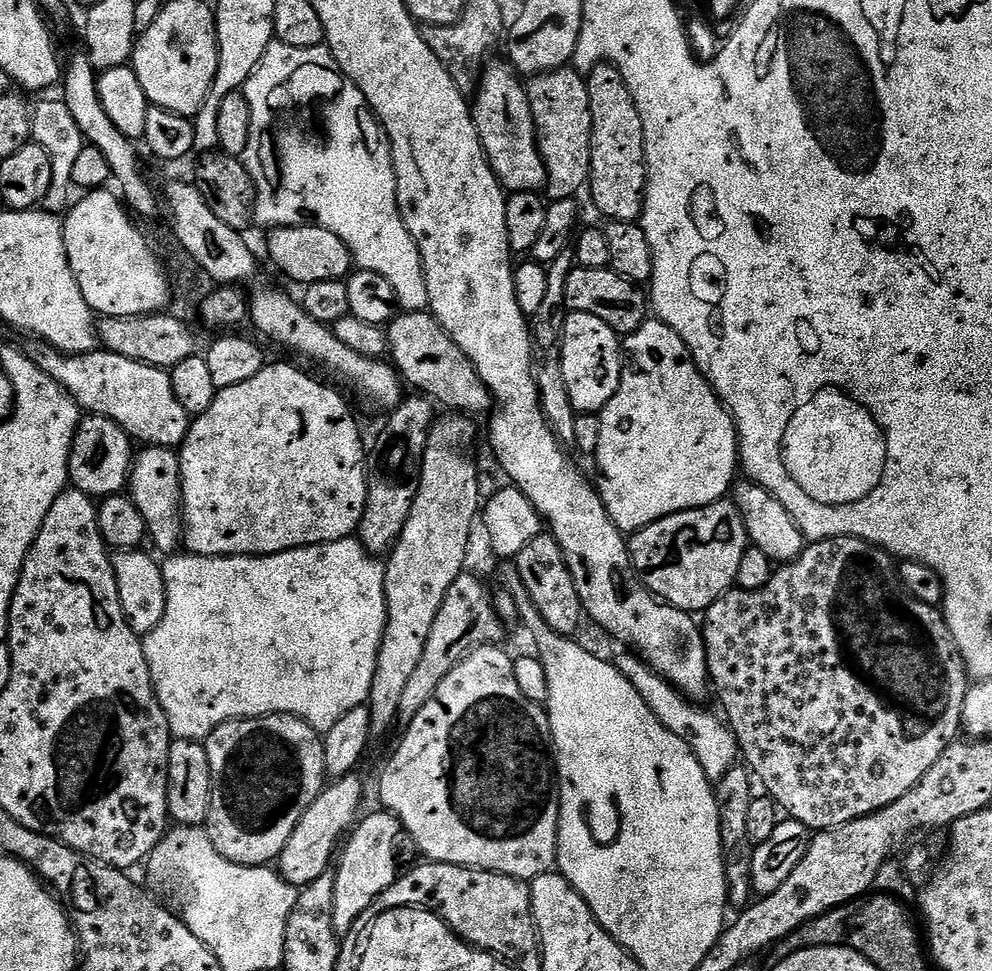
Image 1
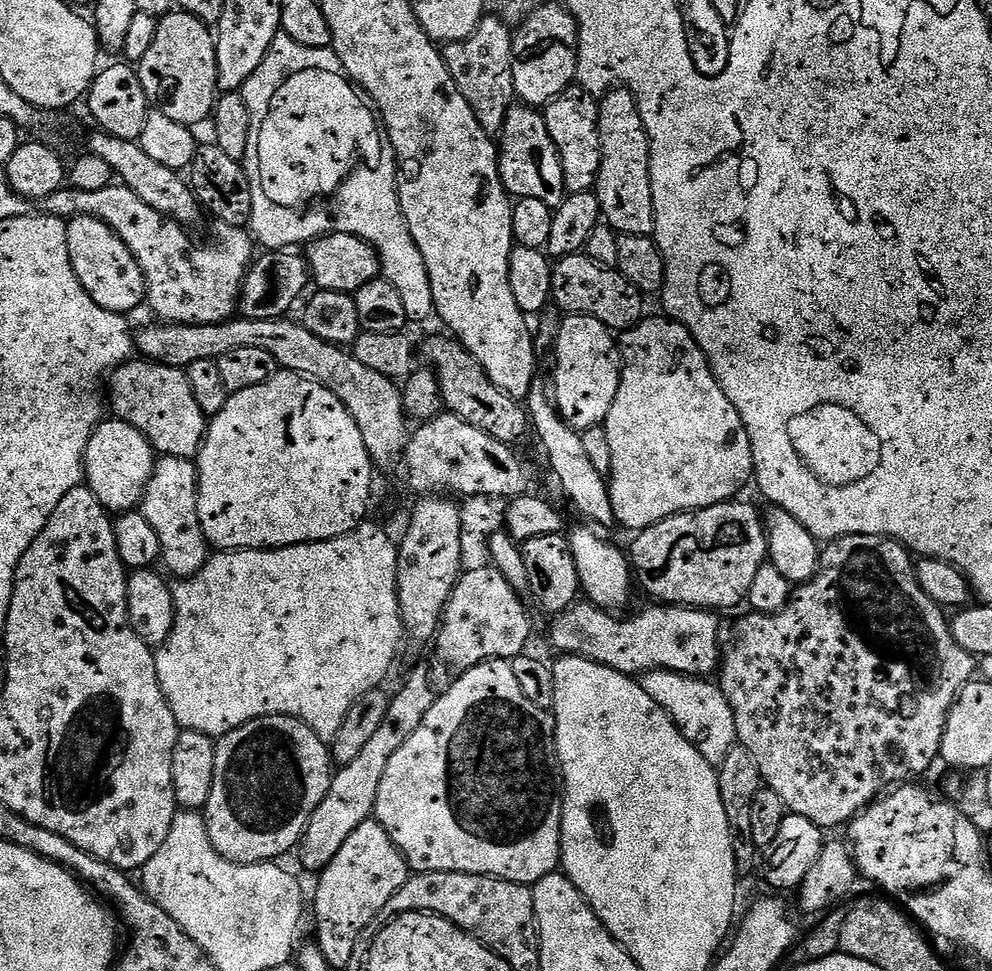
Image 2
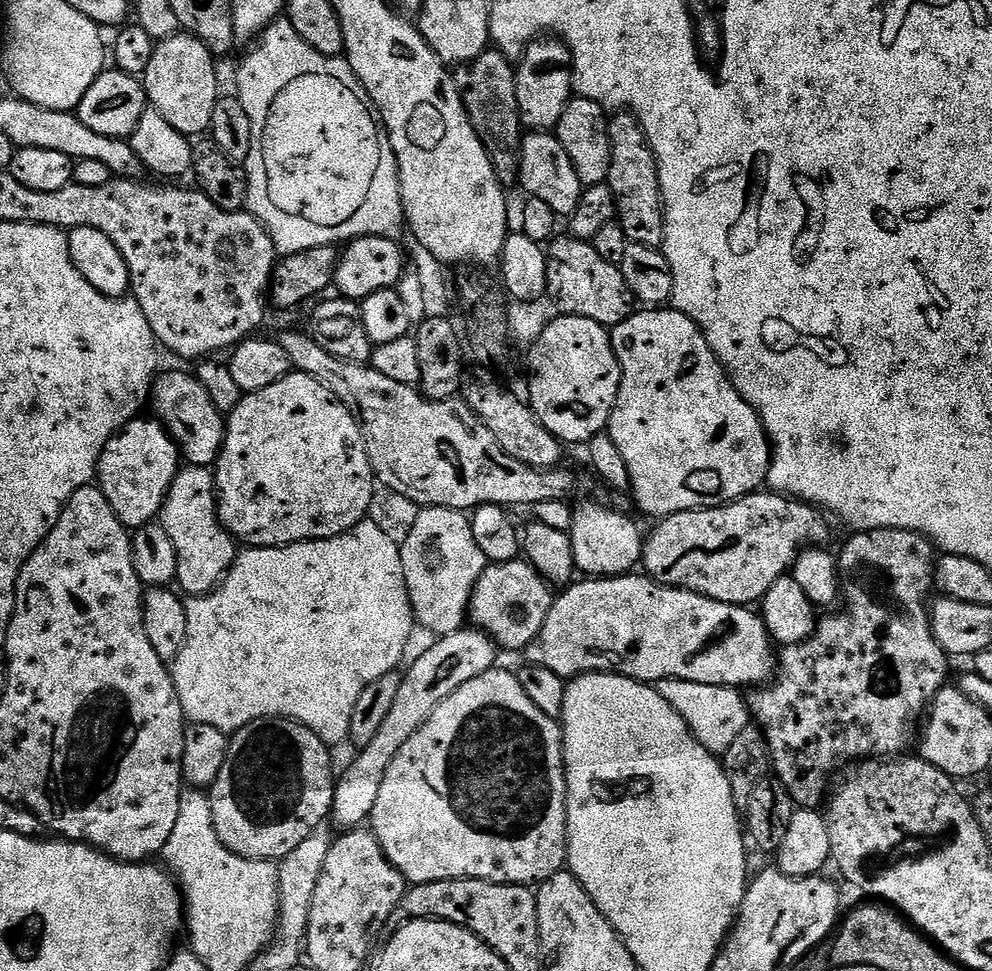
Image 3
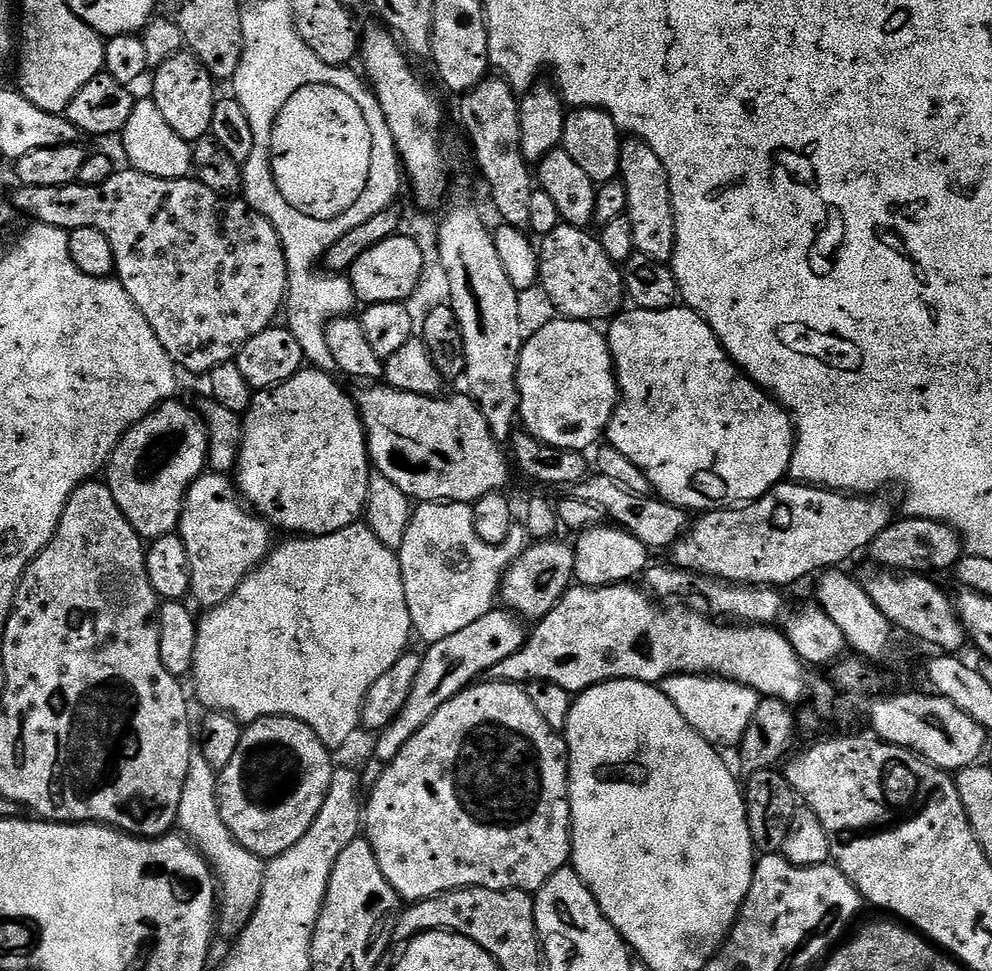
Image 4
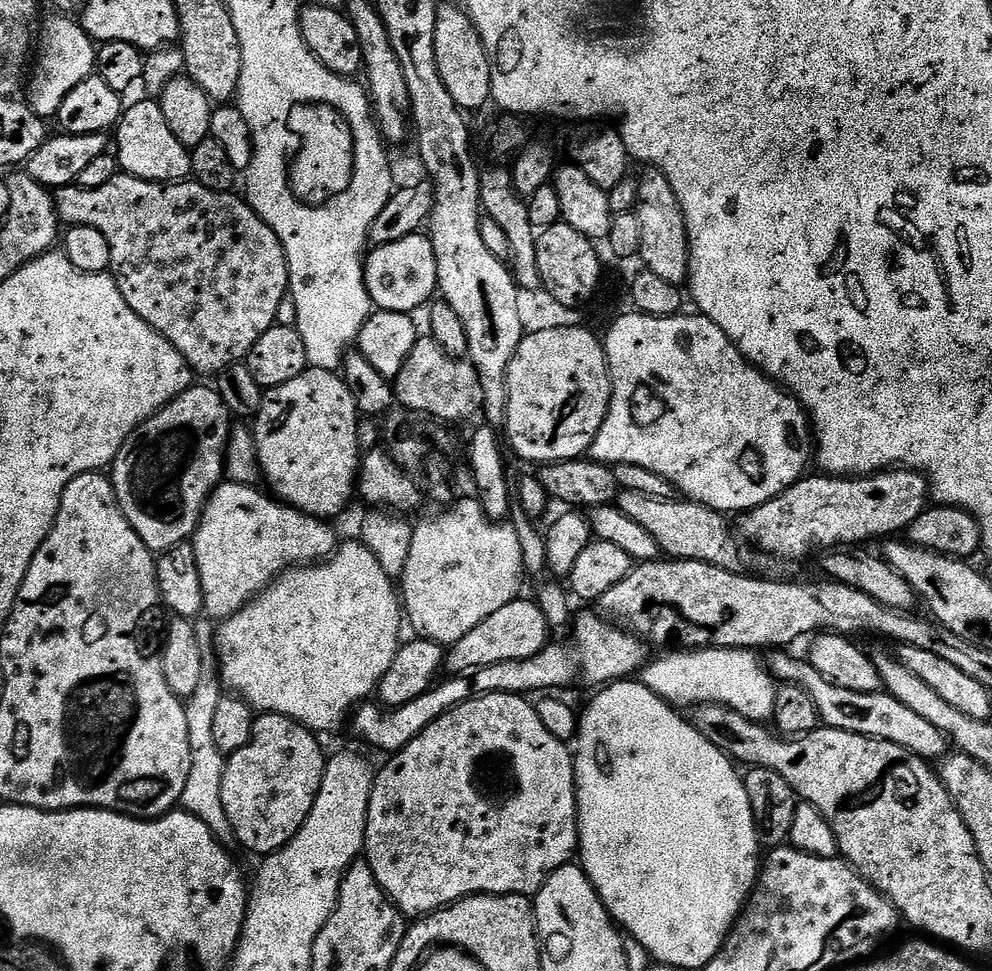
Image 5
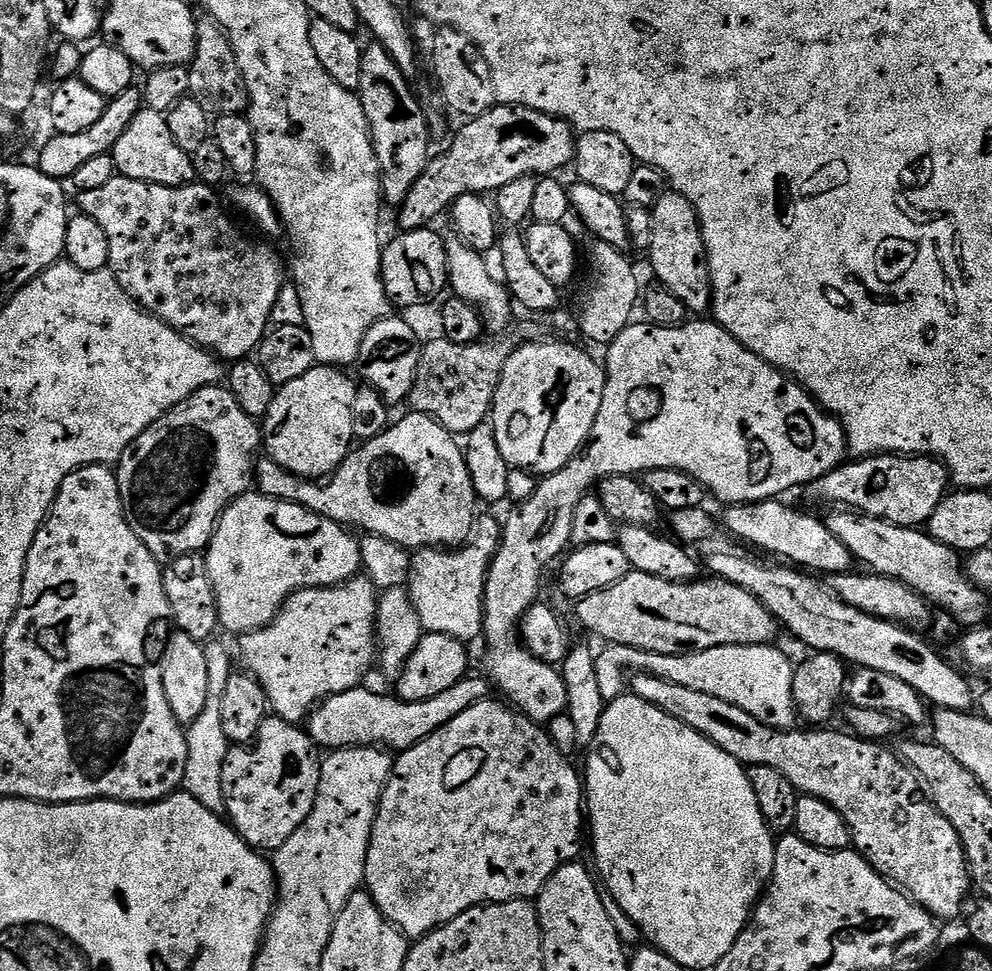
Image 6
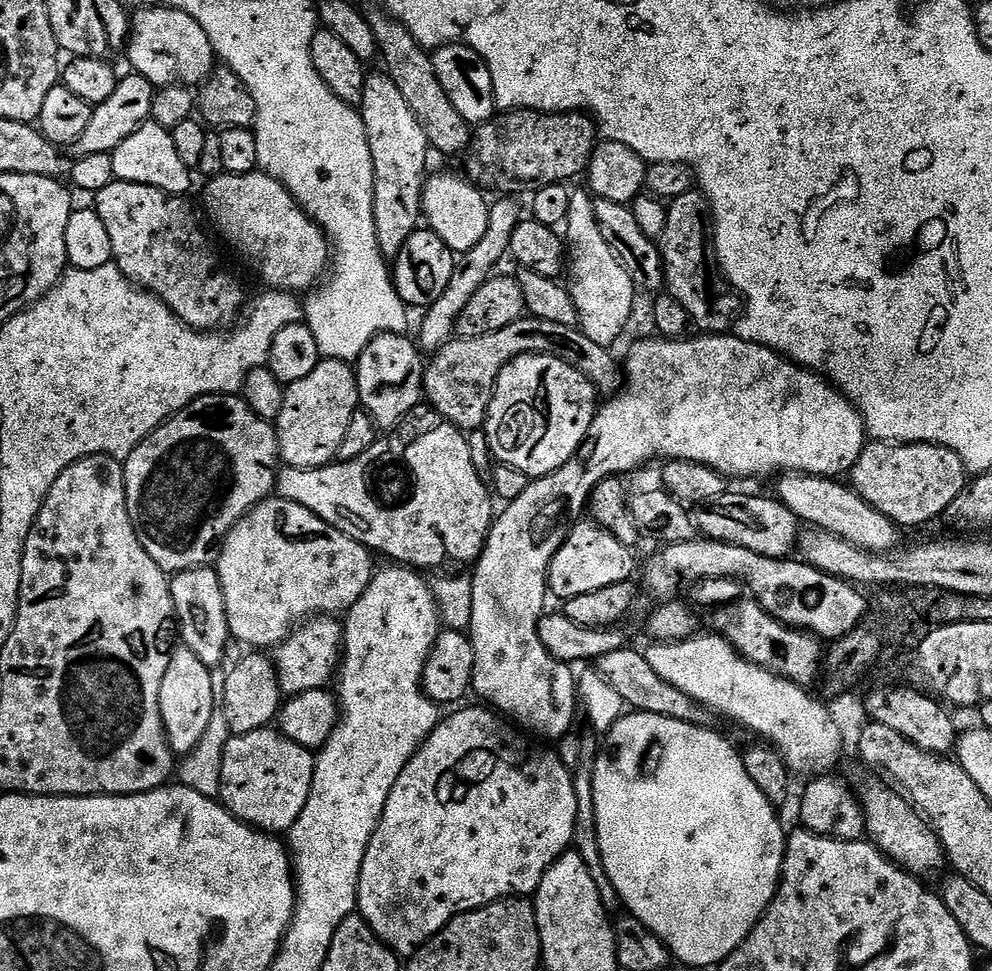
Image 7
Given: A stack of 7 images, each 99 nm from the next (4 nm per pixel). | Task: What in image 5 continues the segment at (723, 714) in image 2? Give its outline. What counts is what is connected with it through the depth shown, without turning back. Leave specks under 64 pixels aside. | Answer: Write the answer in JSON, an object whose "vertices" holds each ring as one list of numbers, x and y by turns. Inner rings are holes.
{"vertices":[[702,648,665,652,668,652,665,656,657,660,649,659,643,665,638,680,654,694,661,696,667,704,721,704,757,722,768,722,775,717,778,684,765,661,756,657,759,655,755,651,742,648]]}

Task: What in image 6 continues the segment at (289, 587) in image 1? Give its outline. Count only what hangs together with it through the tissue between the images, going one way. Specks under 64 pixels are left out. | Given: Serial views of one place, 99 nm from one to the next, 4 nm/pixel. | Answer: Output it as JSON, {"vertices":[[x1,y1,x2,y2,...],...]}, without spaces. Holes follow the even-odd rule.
{"vertices":[[357,574,351,580,347,580,344,584,338,584,334,588,303,588,298,590,290,599,286,601,280,608,280,612,266,625,265,628,259,628,253,632,243,633,239,637,240,640,240,656,238,652,238,660,242,663,243,671,254,677,262,686,262,690,266,690,266,698,268,699,271,711,279,716,281,720,290,722,291,724,303,725,311,716,313,708,317,704,321,704,326,698,330,698,334,694,342,694,351,688,361,687,364,675,368,672,368,667,374,664,374,657,378,652,376,642,376,606,378,603,378,589,371,583,364,574]]}

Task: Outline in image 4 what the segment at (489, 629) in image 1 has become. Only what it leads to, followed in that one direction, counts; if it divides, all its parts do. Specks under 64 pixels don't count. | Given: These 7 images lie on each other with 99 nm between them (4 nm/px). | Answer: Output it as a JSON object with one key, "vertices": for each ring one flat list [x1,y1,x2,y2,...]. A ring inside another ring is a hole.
{"vertices":[[549,538,533,543,505,571,498,596,502,602,504,599,503,607,521,621,535,622,546,618,546,614,550,614,550,610,554,610,554,606,568,593,568,589,573,587,576,549,569,541,567,544,560,539]]}

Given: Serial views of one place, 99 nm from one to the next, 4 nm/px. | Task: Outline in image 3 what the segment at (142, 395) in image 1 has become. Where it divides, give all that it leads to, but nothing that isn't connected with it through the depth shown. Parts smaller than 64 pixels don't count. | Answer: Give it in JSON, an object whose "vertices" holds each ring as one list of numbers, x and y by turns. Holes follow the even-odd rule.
{"vertices":[[164,372,157,375,150,393,150,408,153,408,155,419,164,425,172,439,180,447,180,455,188,464,197,464,203,468,212,468,224,445,226,416,210,402,206,386,198,382,191,372]]}

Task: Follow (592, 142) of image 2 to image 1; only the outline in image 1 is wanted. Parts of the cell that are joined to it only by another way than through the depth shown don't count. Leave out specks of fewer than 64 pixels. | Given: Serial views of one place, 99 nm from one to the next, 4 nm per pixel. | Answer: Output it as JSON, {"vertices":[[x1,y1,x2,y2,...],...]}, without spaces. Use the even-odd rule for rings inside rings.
{"vertices":[[569,66,531,77,526,87,530,110,534,114,536,145,548,171,547,199,579,197,592,174,592,111,588,81,575,67]]}

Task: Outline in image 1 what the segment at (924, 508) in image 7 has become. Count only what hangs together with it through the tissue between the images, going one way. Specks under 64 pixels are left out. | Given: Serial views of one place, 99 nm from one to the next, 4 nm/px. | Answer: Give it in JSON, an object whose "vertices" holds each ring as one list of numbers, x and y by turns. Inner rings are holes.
{"vertices":[[731,499,675,512,631,533,628,552,641,584,664,603,683,612,703,614,722,594,731,592,738,566,750,547,743,516]]}

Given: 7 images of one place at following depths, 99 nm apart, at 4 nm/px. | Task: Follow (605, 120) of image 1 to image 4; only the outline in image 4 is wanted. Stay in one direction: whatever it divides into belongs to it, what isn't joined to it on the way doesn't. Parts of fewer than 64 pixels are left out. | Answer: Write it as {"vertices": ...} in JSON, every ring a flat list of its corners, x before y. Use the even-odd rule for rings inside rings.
{"vertices":[[628,138,620,145,619,180,626,186,626,213,634,230,634,246,641,256,655,260,671,261,676,245,676,219,670,198,668,171,662,166,662,158,650,150,650,146,639,138]]}

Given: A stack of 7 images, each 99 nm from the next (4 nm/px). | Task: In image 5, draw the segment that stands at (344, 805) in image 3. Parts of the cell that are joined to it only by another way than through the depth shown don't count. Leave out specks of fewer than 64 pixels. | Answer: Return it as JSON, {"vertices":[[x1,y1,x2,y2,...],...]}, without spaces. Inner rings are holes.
{"vertices":[[517,598,479,622,474,630,446,652,446,668,452,674,471,674,480,668,494,666,498,662,534,658,550,642,550,629,546,614,539,608,537,601,530,598]]}

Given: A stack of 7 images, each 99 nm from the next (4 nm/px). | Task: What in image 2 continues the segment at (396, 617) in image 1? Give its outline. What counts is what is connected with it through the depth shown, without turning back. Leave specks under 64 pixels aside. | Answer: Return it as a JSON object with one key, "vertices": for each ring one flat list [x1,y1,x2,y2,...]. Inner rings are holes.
{"vertices":[[432,494,427,498,420,498,416,509,411,509,409,530,403,541,398,544,400,557,398,558,398,602,404,623,407,639,428,640,435,637,444,608,448,605,450,594,454,586,460,581,462,571,462,518,461,505,455,499,445,498,440,494]]}

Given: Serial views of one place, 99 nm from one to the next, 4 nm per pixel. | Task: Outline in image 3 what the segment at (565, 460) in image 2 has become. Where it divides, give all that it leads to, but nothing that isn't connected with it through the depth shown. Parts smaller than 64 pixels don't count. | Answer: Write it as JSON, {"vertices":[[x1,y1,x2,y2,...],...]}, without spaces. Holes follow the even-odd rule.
{"vertices":[[584,500,572,509,572,529,570,531,574,546,574,562,577,573,588,578,607,578,626,576,632,568,641,563,644,554,645,533,628,516,623,516,616,508,595,504]]}

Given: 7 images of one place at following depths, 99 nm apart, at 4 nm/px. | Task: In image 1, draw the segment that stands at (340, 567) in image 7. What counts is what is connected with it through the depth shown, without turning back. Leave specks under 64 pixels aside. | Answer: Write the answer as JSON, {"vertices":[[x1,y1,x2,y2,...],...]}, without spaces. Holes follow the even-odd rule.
{"vertices":[[151,446,143,449,144,453,137,455,132,461,132,475,128,477,127,491,130,493,134,506,146,522,148,540,157,548,157,553,176,554,181,551,184,539,184,494,183,480,180,473,180,457,170,448,153,448]]}

